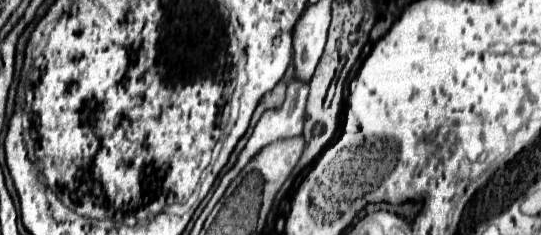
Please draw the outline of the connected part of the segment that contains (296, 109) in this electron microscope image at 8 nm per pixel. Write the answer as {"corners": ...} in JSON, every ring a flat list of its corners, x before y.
{"corners":[[292,79,288,83,288,89,286,89,284,107,280,107,274,113,262,113,262,117,256,123,246,147,240,151,238,161,232,167,232,169,236,169,236,175,264,145,268,145,276,139,282,139,282,137,292,137,292,135,302,133,308,89,310,89,310,85,306,81]]}

